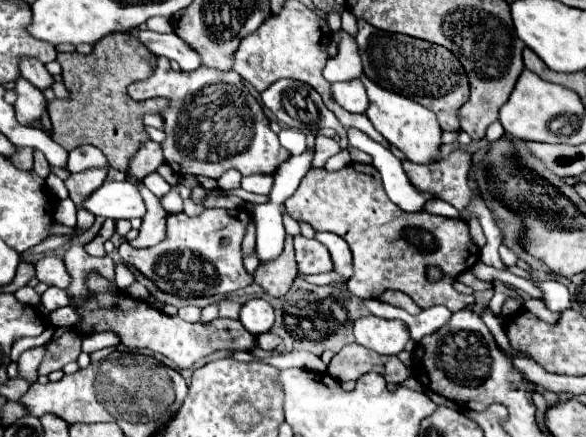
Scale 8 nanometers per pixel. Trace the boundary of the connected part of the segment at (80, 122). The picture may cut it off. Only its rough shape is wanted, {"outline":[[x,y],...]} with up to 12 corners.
{"outline":[[115,33],[89,55],[59,53],[71,97],[49,103],[53,141],[85,143],[125,173],[149,141],[133,81],[157,57]]}

